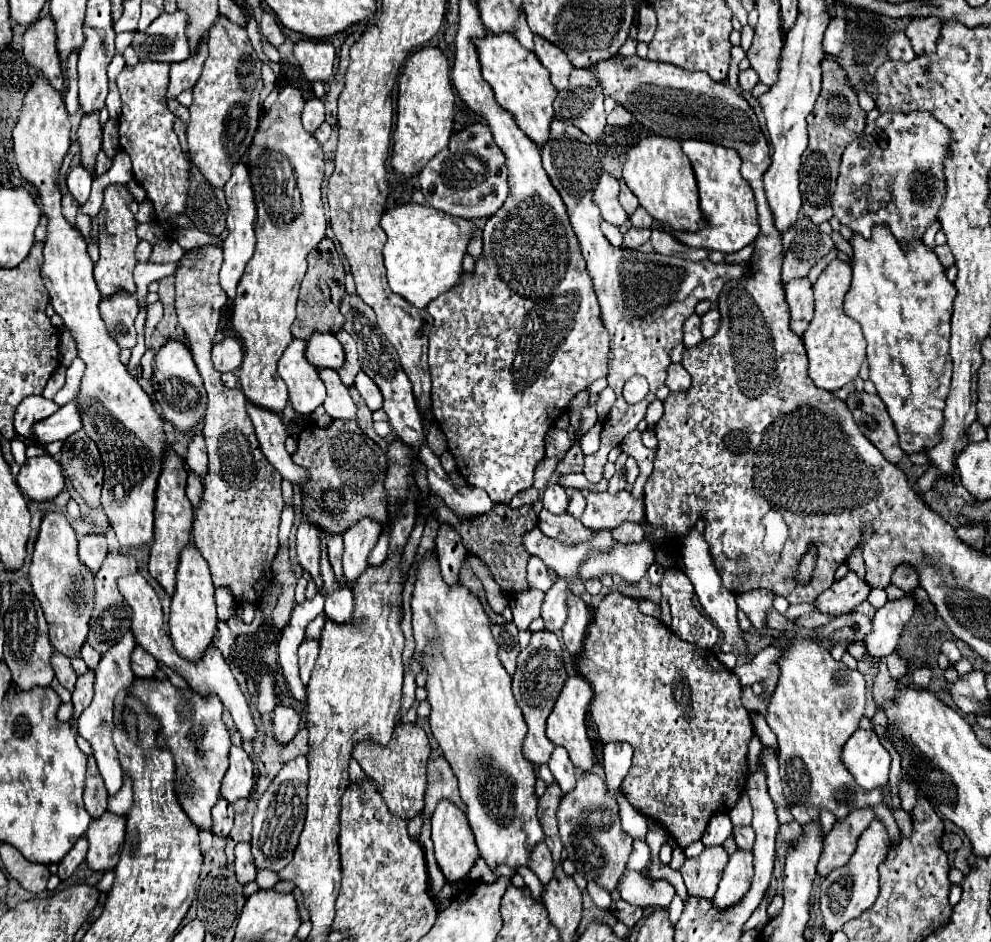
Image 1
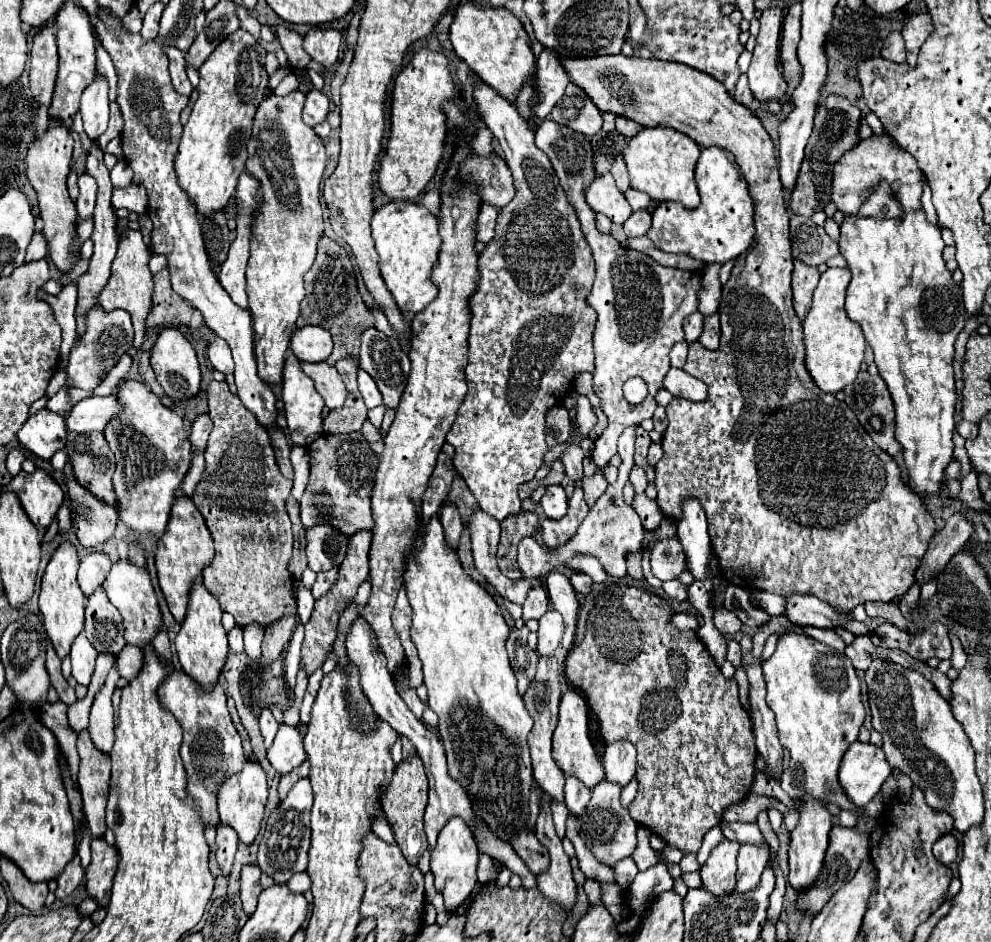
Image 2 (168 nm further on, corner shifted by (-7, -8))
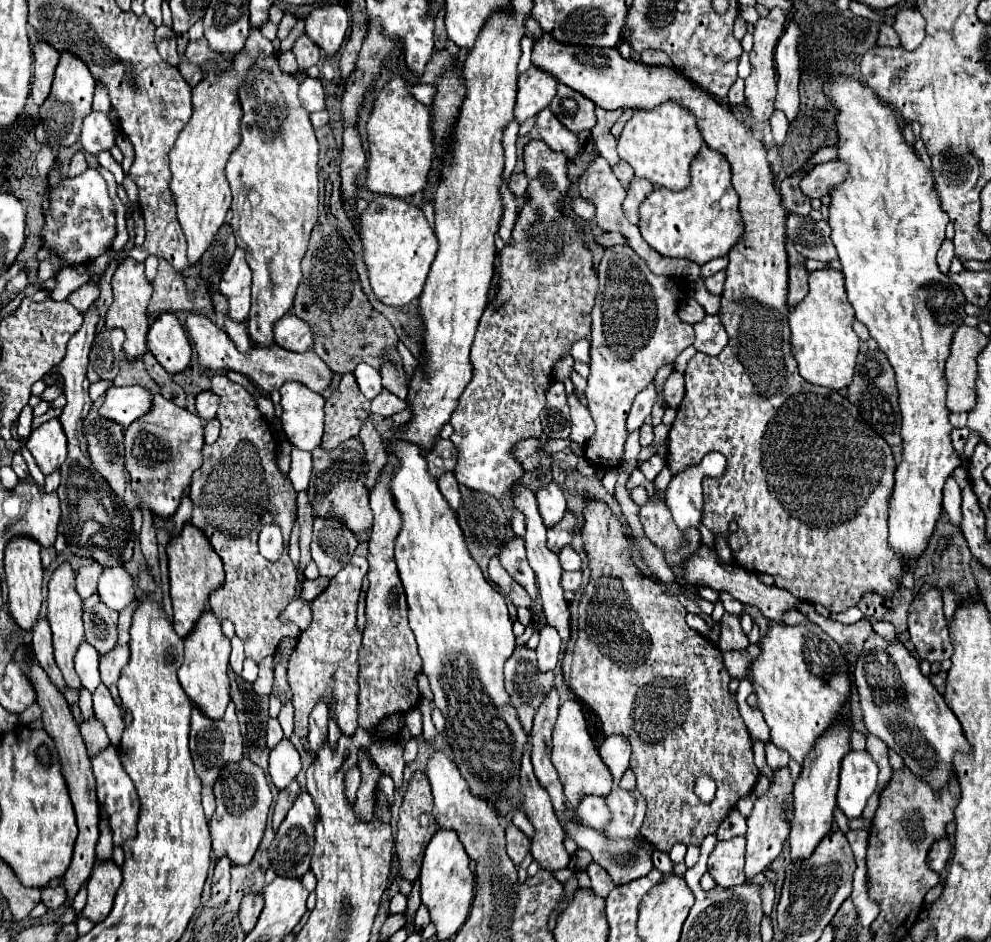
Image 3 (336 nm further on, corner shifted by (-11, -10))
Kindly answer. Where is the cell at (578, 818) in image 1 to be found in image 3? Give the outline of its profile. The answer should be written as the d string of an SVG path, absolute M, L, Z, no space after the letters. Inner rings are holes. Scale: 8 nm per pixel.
M614 787L606 797L606 805L612 811L612 821L604 833L610 839L638 837L644 821L646 799L638 791L624 791L620 787Z

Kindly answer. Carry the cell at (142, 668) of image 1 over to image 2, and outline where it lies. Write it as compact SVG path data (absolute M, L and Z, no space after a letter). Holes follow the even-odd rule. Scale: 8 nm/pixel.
M126 645L124 651L118 655L118 671L124 679L132 681L138 677L138 673L144 667L144 651L134 647L134 645Z

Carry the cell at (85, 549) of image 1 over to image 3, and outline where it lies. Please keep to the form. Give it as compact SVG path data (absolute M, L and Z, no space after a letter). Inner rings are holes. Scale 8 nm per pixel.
M88 563L76 573L76 591L82 599L88 599L96 591L100 573L102 573L102 567L98 563Z

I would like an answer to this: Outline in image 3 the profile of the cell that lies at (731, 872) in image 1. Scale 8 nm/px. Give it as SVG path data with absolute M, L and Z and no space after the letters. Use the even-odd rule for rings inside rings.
M788 767L774 769L774 777L770 779L768 791L754 801L754 809L748 815L748 831L746 831L746 877L754 877L762 873L782 851L784 841L790 835L790 819L794 817L794 799L792 799L792 775Z

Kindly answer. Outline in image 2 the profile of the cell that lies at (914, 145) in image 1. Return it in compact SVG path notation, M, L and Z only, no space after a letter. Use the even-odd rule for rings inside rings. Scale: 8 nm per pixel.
M888 133L884 135L872 135L858 143L852 151L848 151L836 165L834 165L834 193L832 201L844 215L856 215L860 205L874 193L874 189L880 185L880 181L886 181L892 189L894 199L902 205L902 211L920 211L922 209L922 191L926 183L926 175L918 167L918 161L914 155L910 155L904 147L896 143L896 139Z

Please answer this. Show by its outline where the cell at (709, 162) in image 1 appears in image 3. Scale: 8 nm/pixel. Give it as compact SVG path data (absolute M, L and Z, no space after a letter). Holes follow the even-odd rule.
M706 145L690 165L690 185L682 191L670 191L666 187L654 189L638 207L638 215L638 229L654 251L664 257L684 257L698 265L728 255L742 235L738 195L730 185L730 165L718 151Z

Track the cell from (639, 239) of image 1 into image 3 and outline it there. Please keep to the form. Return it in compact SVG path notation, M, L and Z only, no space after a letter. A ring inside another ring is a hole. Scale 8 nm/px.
M632 177L630 179L630 185L628 185L628 195L622 203L622 209L624 209L624 215L630 223L638 225L638 205L642 203L642 199L646 199L646 195L650 195L654 189L654 185L646 179L640 179L640 177Z

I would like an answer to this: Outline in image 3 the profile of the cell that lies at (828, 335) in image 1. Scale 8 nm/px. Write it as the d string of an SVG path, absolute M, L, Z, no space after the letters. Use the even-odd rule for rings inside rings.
M834 269L810 271L808 295L788 313L792 357L798 363L800 375L808 383L822 385L834 391L850 385L860 347L860 339L852 331L852 321L854 309L846 299L842 273Z

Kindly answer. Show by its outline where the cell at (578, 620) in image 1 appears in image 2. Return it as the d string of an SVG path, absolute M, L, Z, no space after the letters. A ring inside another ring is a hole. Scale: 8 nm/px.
M552 571L546 577L546 591L548 591L548 597L552 595L550 597L552 609L562 613L562 617L564 617L566 631L562 637L562 647L566 651L570 651L570 647L574 645L574 639L576 639L576 621L578 621L578 609L580 609L576 591L570 585L570 581L558 571Z

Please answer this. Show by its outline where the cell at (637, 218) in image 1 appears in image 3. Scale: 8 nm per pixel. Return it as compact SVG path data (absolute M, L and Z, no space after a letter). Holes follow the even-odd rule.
M618 161L616 165L612 165L612 171L614 171L614 175L618 177L618 181L620 181L622 185L628 185L628 183L630 183L630 177L634 177L632 167L630 167L626 161Z

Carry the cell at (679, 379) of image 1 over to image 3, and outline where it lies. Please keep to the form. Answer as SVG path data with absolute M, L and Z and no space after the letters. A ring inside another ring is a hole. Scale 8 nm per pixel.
M672 373L664 387L662 387L662 395L664 395L664 401L668 407L676 409L680 405L680 401L684 399L684 375L682 373Z

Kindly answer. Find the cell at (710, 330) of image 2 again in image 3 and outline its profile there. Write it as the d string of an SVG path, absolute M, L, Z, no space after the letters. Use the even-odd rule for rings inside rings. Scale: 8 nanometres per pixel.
M706 315L702 321L694 325L694 333L696 333L694 339L696 351L702 351L706 355L718 355L728 343L728 335L718 315Z

